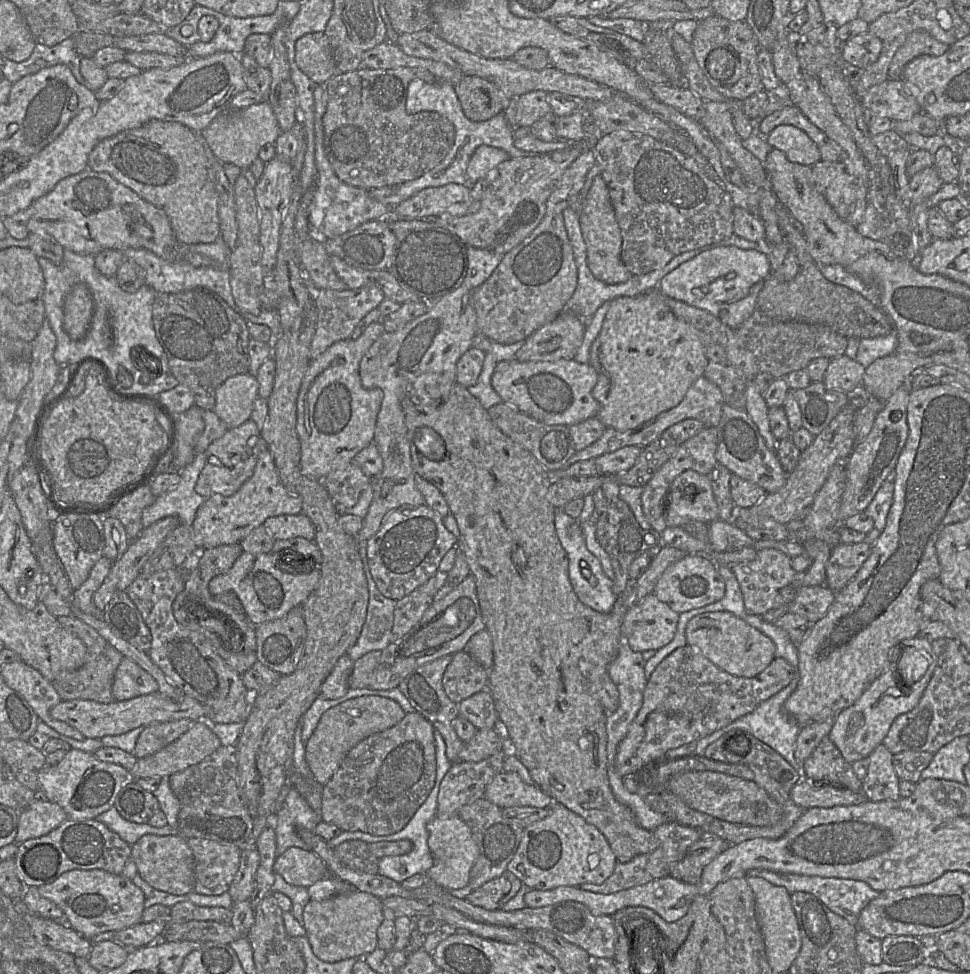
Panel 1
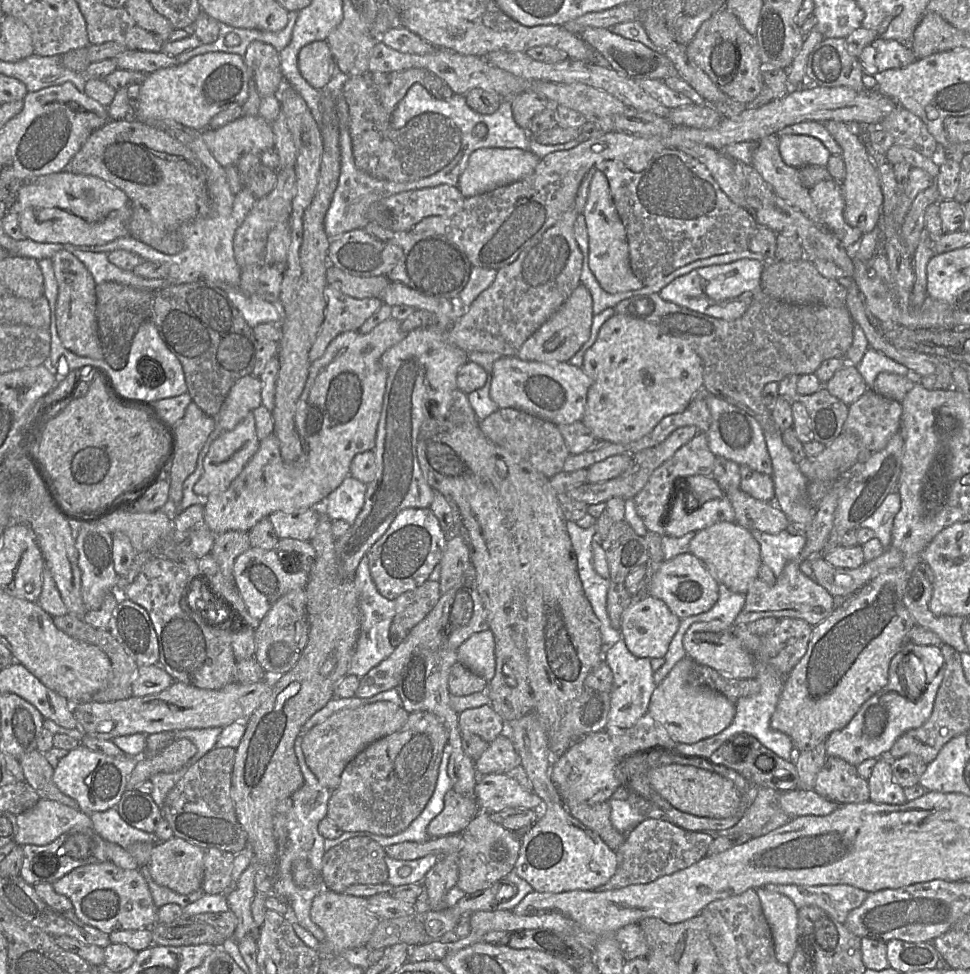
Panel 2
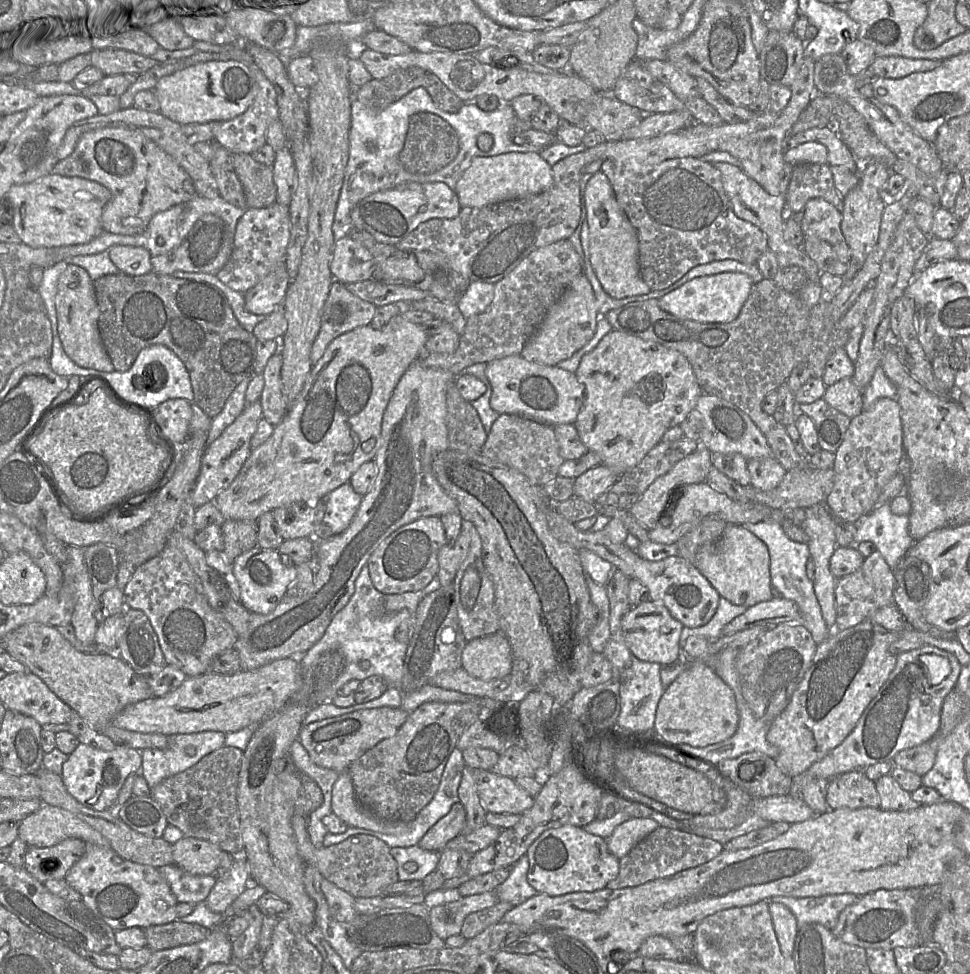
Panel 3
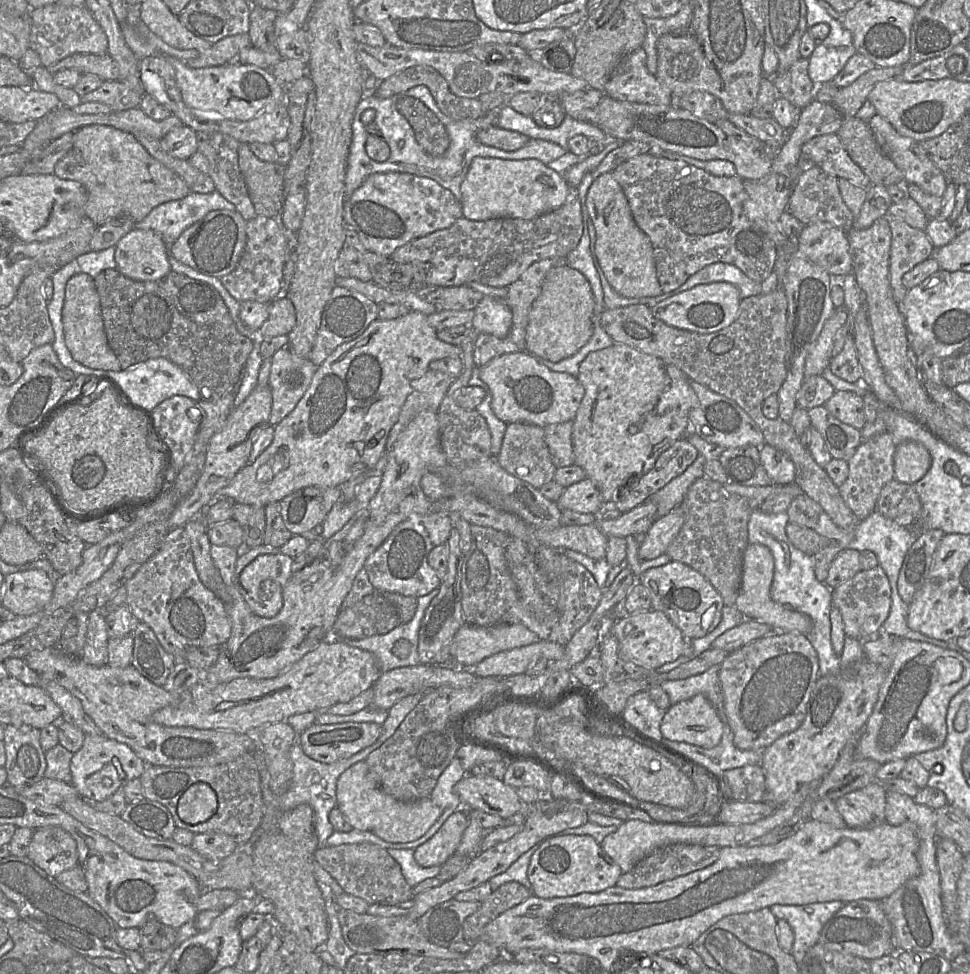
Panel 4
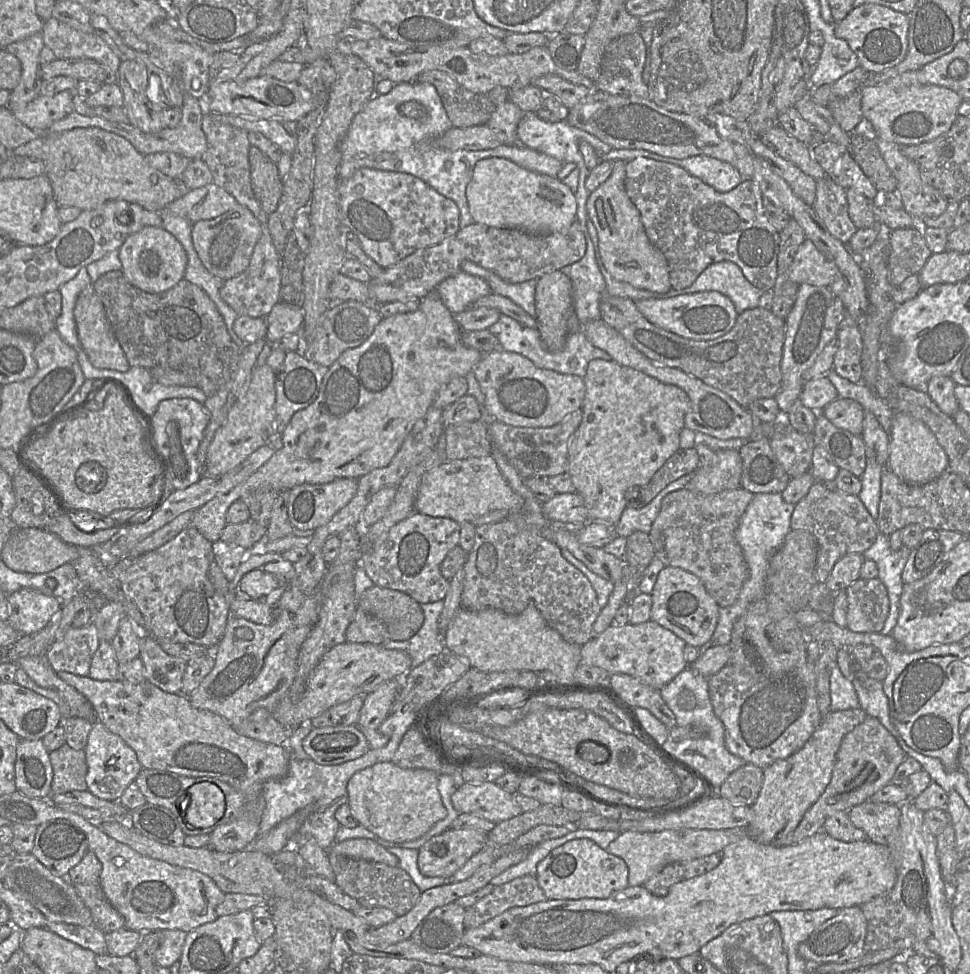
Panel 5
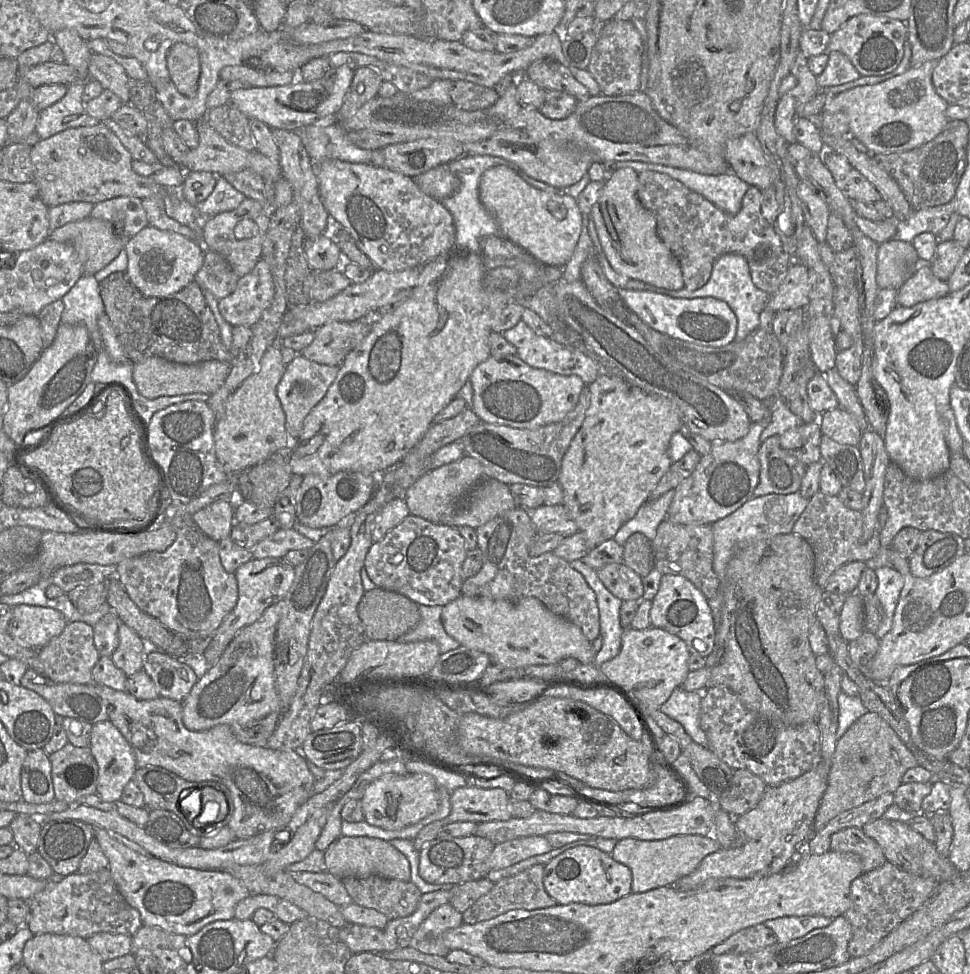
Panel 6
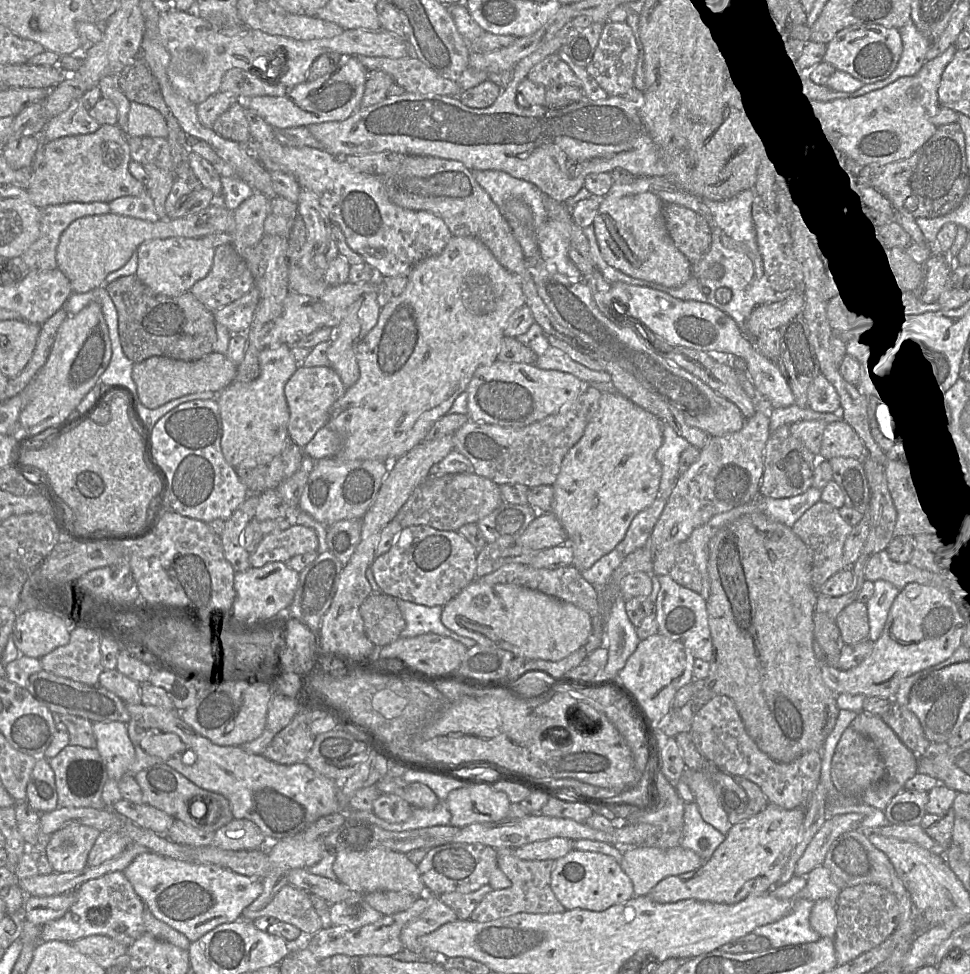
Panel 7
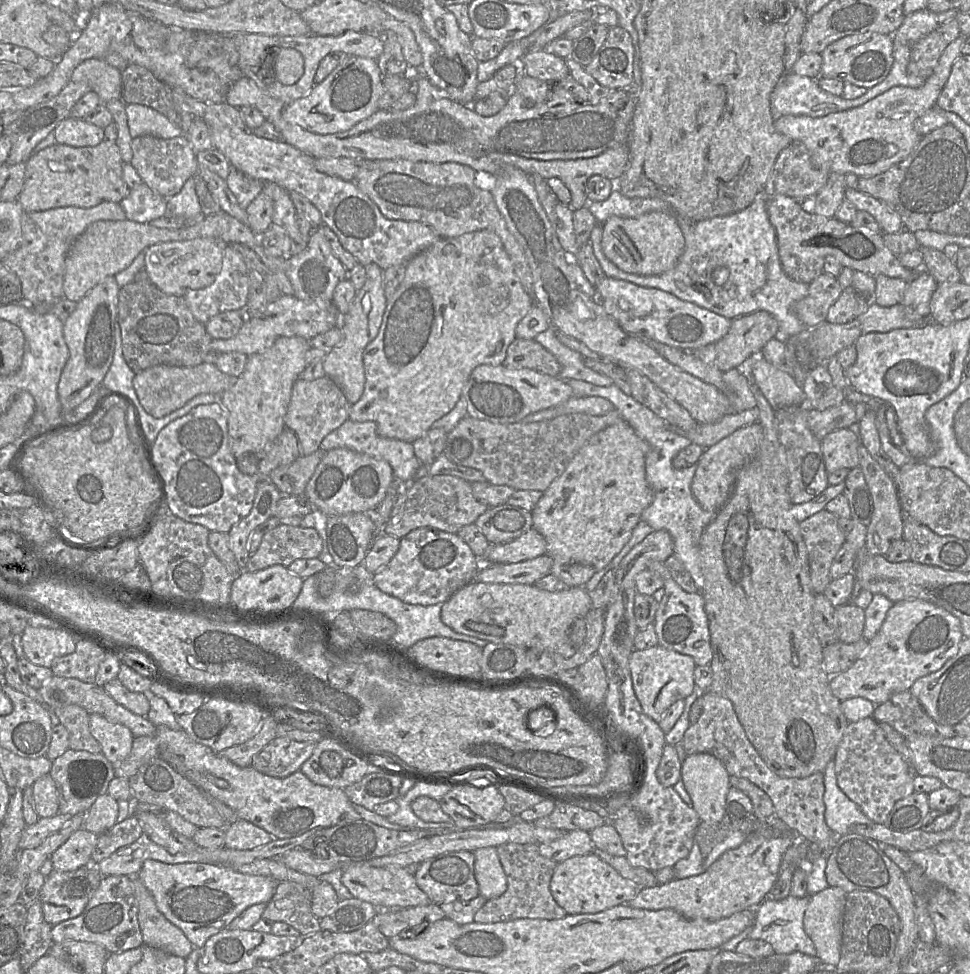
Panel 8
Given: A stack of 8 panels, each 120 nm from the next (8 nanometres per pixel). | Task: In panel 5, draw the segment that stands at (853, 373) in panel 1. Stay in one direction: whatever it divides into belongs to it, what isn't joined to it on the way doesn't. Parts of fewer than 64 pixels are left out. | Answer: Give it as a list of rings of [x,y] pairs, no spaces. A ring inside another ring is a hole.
[[[837,397],[823,409],[823,415],[837,428],[862,436],[864,408],[855,400]]]

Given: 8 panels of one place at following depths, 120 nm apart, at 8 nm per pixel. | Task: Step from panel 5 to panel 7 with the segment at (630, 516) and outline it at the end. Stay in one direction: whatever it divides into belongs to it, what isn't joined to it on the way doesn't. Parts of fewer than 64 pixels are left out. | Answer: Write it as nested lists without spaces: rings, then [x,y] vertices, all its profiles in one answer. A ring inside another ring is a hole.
[[[657,497],[649,507],[639,512],[633,518],[625,537],[615,547],[622,557],[626,557],[646,545],[666,503],[667,500]]]

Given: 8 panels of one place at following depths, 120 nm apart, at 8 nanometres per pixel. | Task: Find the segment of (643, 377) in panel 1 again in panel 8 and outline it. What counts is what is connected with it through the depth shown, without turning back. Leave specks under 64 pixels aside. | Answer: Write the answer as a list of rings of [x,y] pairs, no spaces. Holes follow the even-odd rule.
[[[621,420],[594,434],[569,462],[531,511],[533,528],[545,539],[552,560],[551,574],[569,587],[583,587],[598,571],[607,566],[629,541],[642,512],[654,494],[646,480],[645,459],[649,445],[634,429]]]

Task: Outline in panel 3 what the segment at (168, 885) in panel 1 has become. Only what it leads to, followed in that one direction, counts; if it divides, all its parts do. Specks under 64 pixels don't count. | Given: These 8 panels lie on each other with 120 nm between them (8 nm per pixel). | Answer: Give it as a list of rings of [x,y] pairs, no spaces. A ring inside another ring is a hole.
[[[186,836],[172,847],[173,864],[193,875],[215,874],[223,852],[209,841]]]

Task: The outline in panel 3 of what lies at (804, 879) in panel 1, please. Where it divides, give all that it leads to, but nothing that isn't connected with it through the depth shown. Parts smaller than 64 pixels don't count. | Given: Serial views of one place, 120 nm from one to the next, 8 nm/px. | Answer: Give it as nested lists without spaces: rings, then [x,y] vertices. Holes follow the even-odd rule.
[[[844,893],[805,898],[776,896],[766,901],[769,901],[769,904],[771,902],[784,904],[795,916],[798,930],[800,926],[808,923],[818,923],[832,930],[840,913],[858,902],[860,897],[862,896]]]

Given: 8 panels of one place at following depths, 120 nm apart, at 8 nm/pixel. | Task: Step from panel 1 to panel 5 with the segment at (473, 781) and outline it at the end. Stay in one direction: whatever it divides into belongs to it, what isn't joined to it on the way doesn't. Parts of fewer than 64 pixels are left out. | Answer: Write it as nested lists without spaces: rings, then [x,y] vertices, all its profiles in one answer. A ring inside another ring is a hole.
[[[448,828],[426,842],[418,855],[420,872],[448,878],[487,846],[487,833],[472,828]]]

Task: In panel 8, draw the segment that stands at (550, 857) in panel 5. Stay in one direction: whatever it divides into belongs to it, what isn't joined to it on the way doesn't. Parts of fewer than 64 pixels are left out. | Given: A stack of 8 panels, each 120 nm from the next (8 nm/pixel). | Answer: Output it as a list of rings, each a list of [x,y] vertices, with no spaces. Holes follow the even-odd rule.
[[[593,852],[557,863],[550,881],[554,900],[568,915],[596,914],[626,904],[636,897],[639,890]]]

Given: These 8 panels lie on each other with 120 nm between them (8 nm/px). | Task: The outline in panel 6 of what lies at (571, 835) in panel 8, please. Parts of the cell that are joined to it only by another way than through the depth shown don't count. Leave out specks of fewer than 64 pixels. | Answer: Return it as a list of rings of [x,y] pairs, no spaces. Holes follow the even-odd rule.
[[[526,836],[509,840],[495,845],[488,857],[488,870],[499,870],[552,849],[545,836]]]

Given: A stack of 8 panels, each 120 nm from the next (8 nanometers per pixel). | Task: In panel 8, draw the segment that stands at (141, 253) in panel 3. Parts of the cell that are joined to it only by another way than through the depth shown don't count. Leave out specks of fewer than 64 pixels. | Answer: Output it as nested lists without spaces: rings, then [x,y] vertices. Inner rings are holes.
[[[211,237],[154,244],[144,250],[144,270],[149,280],[168,295],[185,296],[189,290],[211,285],[222,268],[224,245]]]

